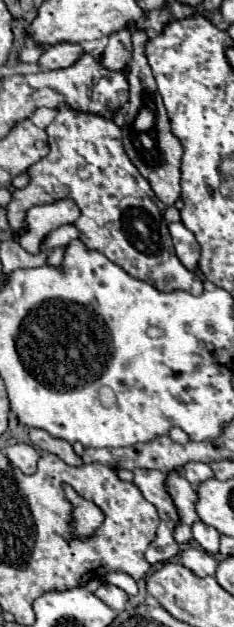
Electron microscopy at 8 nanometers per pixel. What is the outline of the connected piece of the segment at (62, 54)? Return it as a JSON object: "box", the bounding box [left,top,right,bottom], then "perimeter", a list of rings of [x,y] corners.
{"box":[36,46,84,70],"perimeter":[[[50,46],[40,60],[36,62],[40,70],[60,70],[60,68],[68,68],[76,62],[76,58],[80,58],[80,54],[84,52],[82,46]]]}

